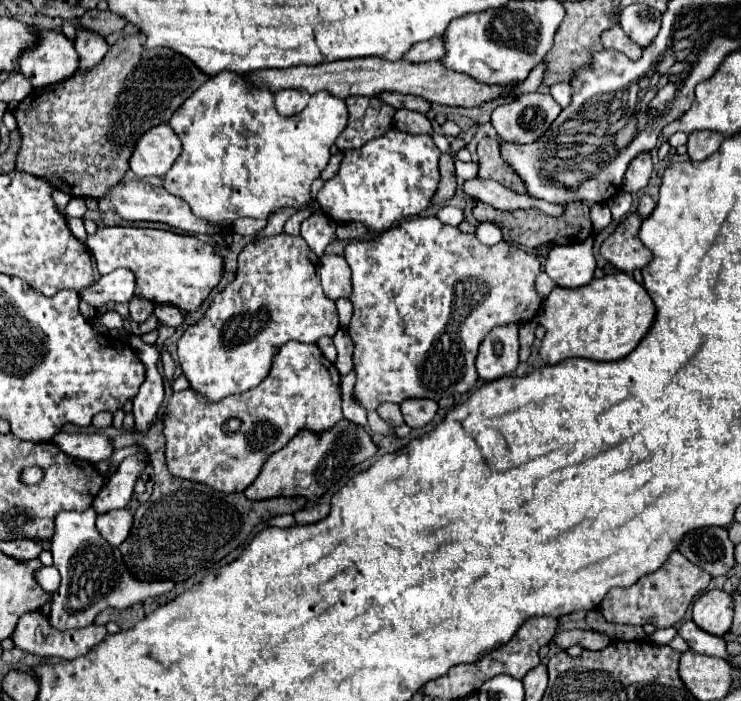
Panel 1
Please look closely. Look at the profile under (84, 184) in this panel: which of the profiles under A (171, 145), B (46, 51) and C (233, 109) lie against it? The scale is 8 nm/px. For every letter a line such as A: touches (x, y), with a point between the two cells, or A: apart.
A: touches (140, 138)
B: touches (56, 83)
C: touches (187, 99)

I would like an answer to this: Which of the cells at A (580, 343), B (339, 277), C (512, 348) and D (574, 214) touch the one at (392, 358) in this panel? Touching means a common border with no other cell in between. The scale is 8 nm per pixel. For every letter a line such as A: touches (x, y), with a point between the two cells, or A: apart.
A: touches (541, 305)
B: touches (350, 274)
C: touches (484, 339)
D: touches (518, 246)

